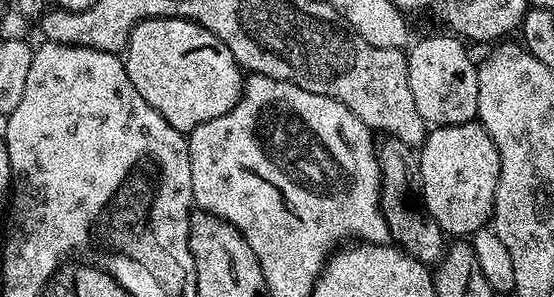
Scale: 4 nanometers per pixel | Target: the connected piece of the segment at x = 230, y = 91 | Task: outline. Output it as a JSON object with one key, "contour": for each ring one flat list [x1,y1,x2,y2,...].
{"contour":[[181,18,142,20,131,31,125,49,129,82,177,131,190,134,197,126,233,110,243,93,244,69,229,54,229,46,205,26]]}

